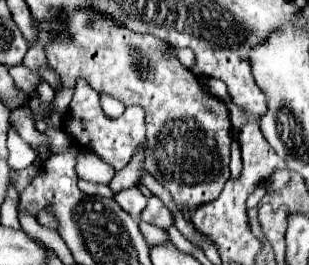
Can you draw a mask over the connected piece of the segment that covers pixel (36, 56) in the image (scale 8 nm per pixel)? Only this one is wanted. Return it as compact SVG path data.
M32 47L32 49L28 49L28 53L26 53L26 57L24 57L24 65L30 67L32 71L36 71L36 67L38 67L44 59L46 59L44 49L42 49L42 47Z

